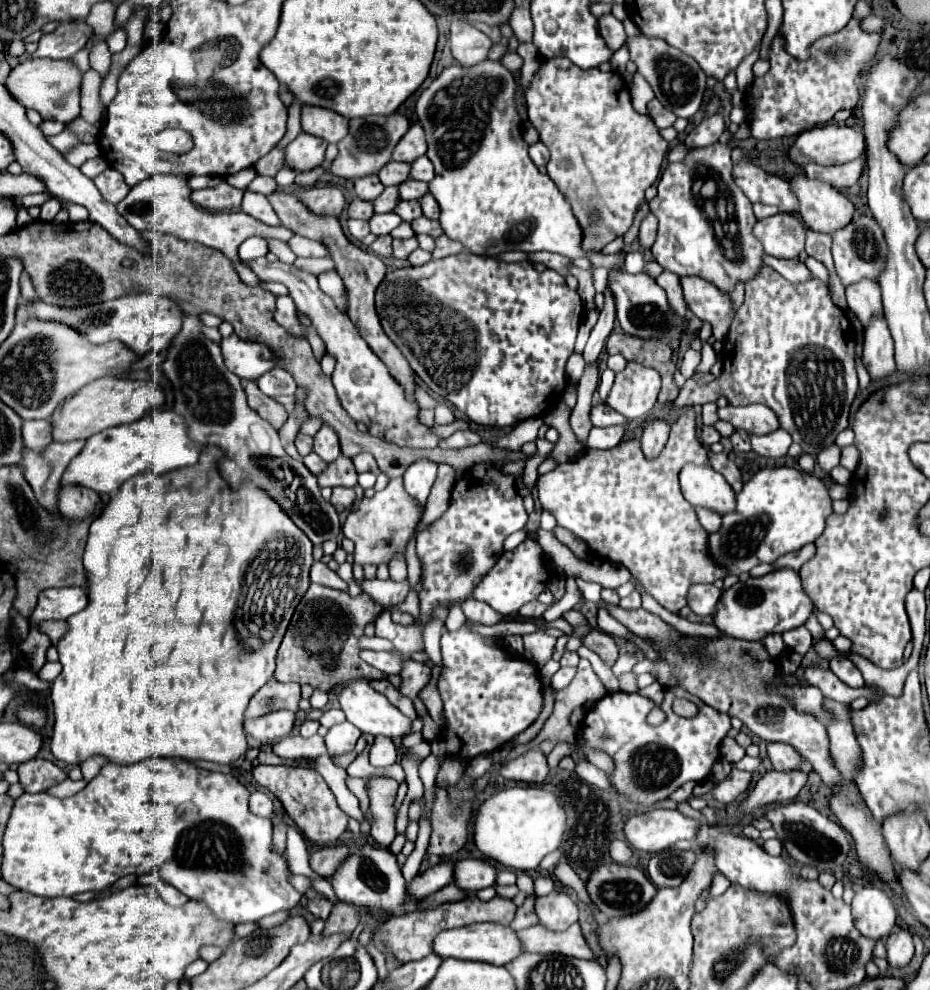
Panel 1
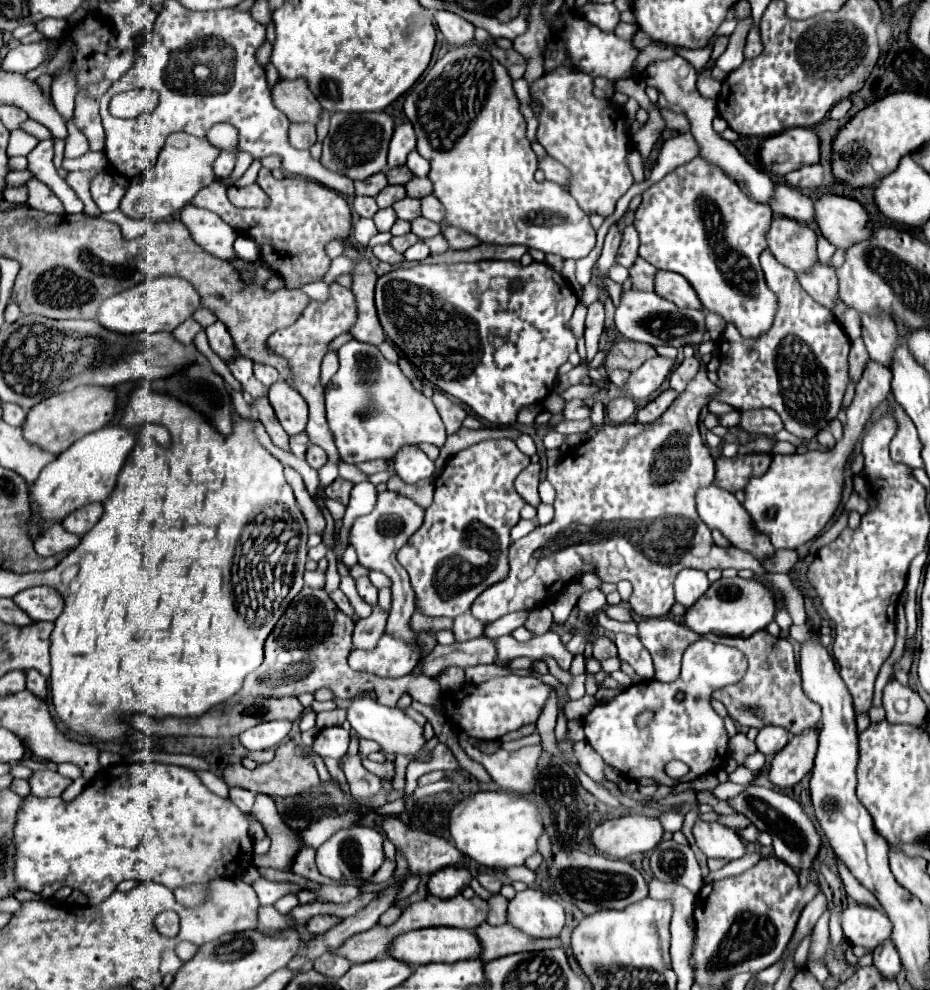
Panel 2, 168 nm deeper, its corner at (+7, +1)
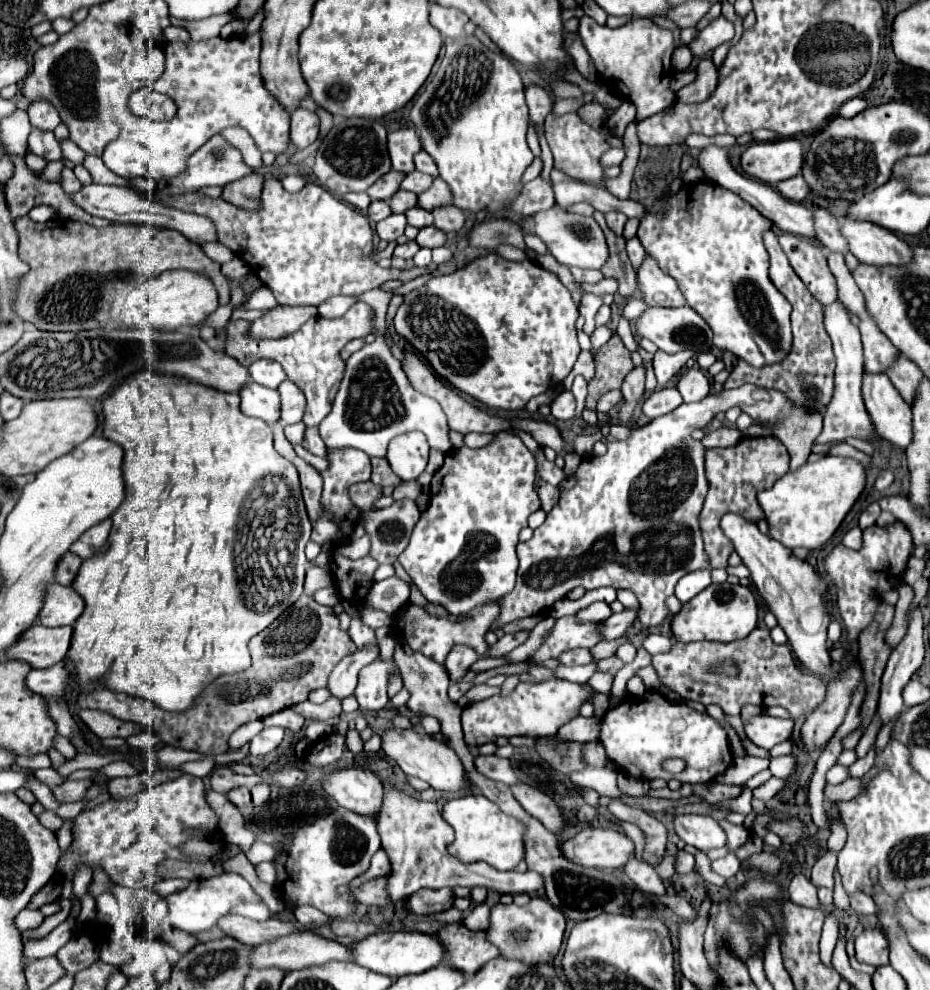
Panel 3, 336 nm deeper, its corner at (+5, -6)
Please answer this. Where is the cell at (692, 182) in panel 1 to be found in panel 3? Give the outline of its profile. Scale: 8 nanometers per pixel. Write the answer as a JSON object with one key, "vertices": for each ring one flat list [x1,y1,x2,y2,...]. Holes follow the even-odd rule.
{"vertices":[[714,183,684,185,684,189,668,203,662,219,648,215,638,227,638,239,646,253,654,255,662,271,678,281,688,307,692,307,714,331,714,345,720,351,740,357,756,369,782,363,792,351,790,303,776,291,768,277,768,255,762,243,762,231,768,231,770,227,772,223,754,207]]}

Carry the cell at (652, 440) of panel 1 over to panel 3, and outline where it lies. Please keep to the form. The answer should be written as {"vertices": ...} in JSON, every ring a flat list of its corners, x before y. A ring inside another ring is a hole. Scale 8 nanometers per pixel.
{"vertices":[[664,387,664,389,656,389,654,393,648,395,648,399,644,401,642,409,644,409,644,415,650,417,650,419,656,419,656,417,662,417,670,411,674,411,678,405,682,405,682,395,678,393,676,387]]}

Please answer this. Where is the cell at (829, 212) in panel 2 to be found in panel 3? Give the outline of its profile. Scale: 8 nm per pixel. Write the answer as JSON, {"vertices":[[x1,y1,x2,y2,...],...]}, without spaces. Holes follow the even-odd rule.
{"vertices":[[844,221,842,233,850,243,850,253,862,263,884,267,912,261,910,245,884,227,866,221]]}

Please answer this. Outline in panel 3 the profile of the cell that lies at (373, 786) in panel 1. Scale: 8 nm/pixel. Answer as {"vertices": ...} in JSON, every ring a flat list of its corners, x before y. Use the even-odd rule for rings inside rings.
{"vertices":[[350,729,348,733,346,733,346,745,348,745,348,749,352,751,352,753,360,753,362,751,362,745,364,745,364,741,360,739,360,735,358,735,358,731,356,729]]}

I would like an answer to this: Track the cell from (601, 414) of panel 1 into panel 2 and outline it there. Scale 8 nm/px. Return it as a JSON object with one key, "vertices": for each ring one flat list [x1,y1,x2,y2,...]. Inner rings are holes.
{"vertices":[[570,400,562,412,568,420,586,420,592,418,592,408,584,400]]}

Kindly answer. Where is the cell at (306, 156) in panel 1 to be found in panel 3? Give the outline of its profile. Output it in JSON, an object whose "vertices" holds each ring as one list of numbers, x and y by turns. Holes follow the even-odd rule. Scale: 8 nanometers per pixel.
{"vertices":[[296,107,294,113,290,113,292,125,290,125,290,139,296,143,298,149,308,147,316,141,320,133,320,119,314,111,308,111,304,107]]}

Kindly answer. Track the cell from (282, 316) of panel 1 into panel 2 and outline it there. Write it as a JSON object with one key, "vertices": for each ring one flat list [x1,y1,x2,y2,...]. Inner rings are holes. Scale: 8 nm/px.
{"vertices":[[334,282,334,284,330,284,330,296,328,296,326,302,310,300,308,306,304,308,304,312,298,316,298,320,292,326,276,330,268,338,268,346,276,354,284,356,290,362,290,368,294,372,292,386,308,402,310,420,308,420,308,426,306,426,306,434,308,434,310,442,324,448,326,454,328,454,326,466,318,472,320,474,320,488,326,488,328,484,332,484,338,478,338,464,340,464,338,448,334,444,334,434,328,428,328,420,326,420,326,414,324,414,324,388,320,386,320,362,322,362,322,358,326,354,326,348,332,342,332,338,348,332,354,322,356,322,356,304,354,304,352,290,340,286,338,282]]}

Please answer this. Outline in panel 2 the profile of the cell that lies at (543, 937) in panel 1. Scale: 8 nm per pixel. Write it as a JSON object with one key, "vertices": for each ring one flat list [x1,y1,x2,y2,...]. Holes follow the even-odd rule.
{"vertices":[[484,922,480,928,474,930,480,940,484,940,484,956,482,960,494,960,502,958,508,954,518,954,518,952,536,952,536,950,548,950,548,948,560,948,560,938,548,938,548,940,538,940,522,930,504,924,504,926,490,926]]}

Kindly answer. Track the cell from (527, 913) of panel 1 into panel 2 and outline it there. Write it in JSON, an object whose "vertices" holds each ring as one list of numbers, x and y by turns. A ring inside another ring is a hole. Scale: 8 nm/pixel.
{"vertices":[[500,894,492,896,488,900,490,904,490,914,488,914,488,922,490,924,506,924,506,916,508,916,508,900]]}

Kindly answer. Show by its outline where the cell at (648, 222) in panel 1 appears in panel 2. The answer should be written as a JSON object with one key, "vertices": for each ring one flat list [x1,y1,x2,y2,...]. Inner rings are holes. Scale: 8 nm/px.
{"vertices":[[630,224,624,228,624,236,622,236,622,246,620,246,620,252,616,256,616,262,630,268,634,266,638,258,638,232,636,228]]}

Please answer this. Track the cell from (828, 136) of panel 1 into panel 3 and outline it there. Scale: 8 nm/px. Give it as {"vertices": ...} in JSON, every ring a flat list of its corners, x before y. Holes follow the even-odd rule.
{"vertices":[[778,139,766,143,750,143,740,155,740,167,746,175,776,185,790,179,802,169,802,145,796,139]]}

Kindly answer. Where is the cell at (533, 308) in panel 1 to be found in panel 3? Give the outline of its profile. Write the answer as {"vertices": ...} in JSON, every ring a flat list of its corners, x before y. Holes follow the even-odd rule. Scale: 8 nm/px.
{"vertices":[[488,253,474,259,464,269,432,277,420,289,404,295,404,303,394,317,394,327,396,333,424,355,430,367,444,381,488,407,518,411,534,395,546,393,550,387,562,383,576,363,580,355,576,339,576,311,578,305,570,291,552,271,546,271,530,259,508,261,496,253]]}

